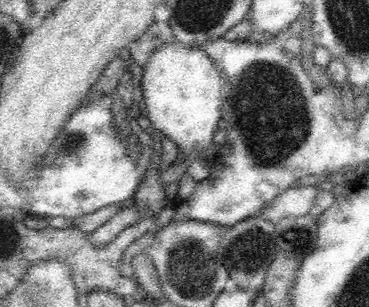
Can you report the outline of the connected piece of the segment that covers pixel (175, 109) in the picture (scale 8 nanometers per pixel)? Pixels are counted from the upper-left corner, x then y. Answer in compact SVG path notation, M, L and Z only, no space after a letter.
M173 40L153 52L145 64L141 90L150 124L173 141L185 158L203 156L222 124L222 76L214 62L200 47Z

